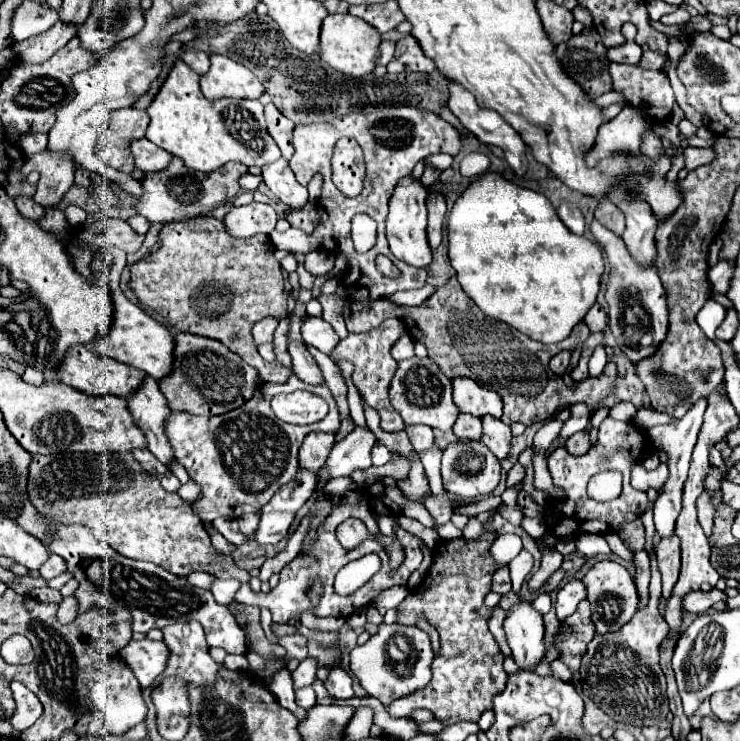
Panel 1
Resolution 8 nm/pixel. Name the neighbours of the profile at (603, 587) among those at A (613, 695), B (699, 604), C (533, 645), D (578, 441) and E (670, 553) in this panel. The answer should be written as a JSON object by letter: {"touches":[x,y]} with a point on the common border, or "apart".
{"A":{"touches":[620,627]},"B":"apart","C":"apart","D":"apart","E":"apart"}

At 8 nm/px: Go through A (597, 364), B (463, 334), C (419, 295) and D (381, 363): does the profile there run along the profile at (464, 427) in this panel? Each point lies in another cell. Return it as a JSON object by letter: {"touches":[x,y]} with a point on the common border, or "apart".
{"A":"apart","B":"apart","C":"apart","D":"apart"}

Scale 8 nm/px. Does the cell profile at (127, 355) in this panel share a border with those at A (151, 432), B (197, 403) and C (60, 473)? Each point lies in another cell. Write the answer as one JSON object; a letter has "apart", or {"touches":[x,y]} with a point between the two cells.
{"A":{"touches":[153,378]},"B":{"touches":[173,357]},"C":"apart"}

